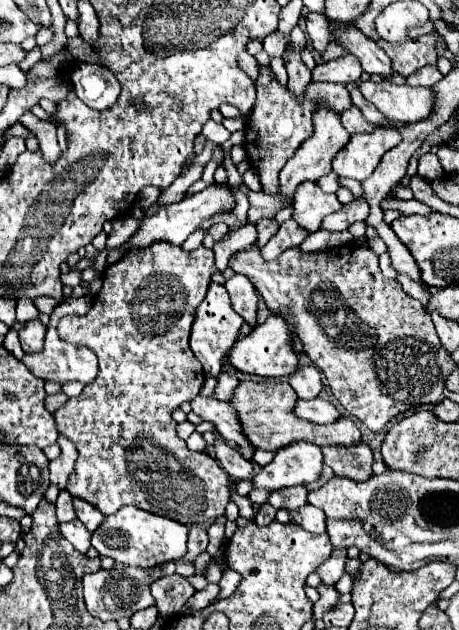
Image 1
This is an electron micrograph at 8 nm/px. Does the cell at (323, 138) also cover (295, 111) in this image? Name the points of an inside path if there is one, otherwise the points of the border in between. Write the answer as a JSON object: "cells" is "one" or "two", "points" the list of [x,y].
{"cells":"two","points":[[277,194],[280,171],[288,162],[288,159],[295,155],[300,145],[314,134],[313,118],[317,108],[324,106],[339,112]]}

